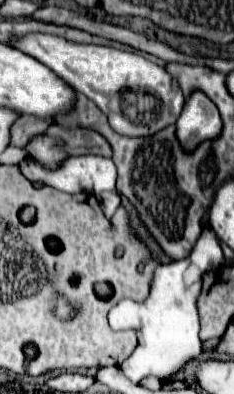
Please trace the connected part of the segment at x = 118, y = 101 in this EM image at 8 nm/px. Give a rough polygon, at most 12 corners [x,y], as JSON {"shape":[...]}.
{"shape":[[32,33],[16,49],[126,137],[174,125],[184,95],[128,51]]}

